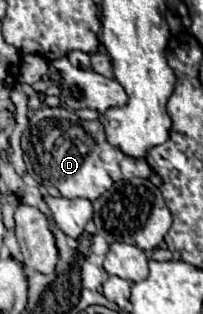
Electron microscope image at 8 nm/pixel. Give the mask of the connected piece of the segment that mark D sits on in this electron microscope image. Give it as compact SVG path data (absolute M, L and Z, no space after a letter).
M43 106L41 110L33 112L29 116L27 132L21 138L21 146L27 172L39 184L59 188L65 198L95 200L107 192L115 180L151 176L151 168L143 158L131 158L105 140L105 132L98 119L81 121L75 112L69 112L65 108Z

